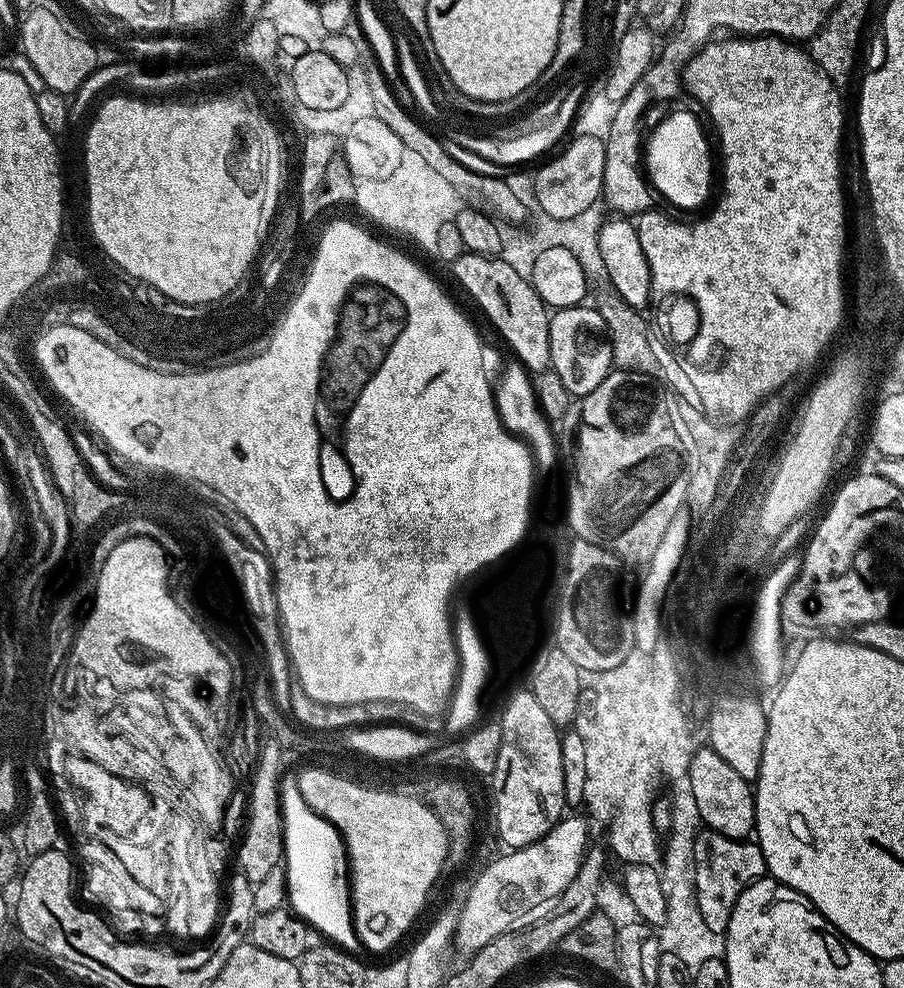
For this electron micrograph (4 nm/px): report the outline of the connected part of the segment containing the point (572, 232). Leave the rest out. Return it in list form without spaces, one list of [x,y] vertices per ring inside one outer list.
[[[514,170],[504,177],[513,195],[520,199],[521,205],[525,207],[528,214],[526,228],[504,228],[502,234],[501,259],[508,266],[513,267],[517,273],[523,277],[531,279],[534,270],[534,261],[545,250],[554,249],[555,246],[562,246],[563,249],[570,250],[582,265],[583,272],[588,276],[589,281],[605,281],[607,279],[606,266],[603,265],[601,250],[598,249],[598,234],[602,223],[599,211],[596,208],[582,210],[582,213],[572,219],[554,219],[545,213],[539,205],[536,197],[536,185],[531,173],[522,172],[526,170]]]

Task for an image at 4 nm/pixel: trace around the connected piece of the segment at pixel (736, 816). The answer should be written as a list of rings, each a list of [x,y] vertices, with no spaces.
[[[709,746],[697,747],[689,764],[689,776],[691,789],[694,790],[694,799],[698,804],[700,823],[705,829],[718,834],[726,834],[726,838],[734,838],[735,840],[747,840],[753,835],[756,827],[756,797],[753,785],[744,780],[742,775],[738,774],[720,754]]]

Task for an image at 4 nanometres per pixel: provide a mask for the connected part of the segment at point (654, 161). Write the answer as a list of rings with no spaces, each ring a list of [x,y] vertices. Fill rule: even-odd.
[[[674,110],[655,126],[649,138],[647,135],[644,169],[649,185],[659,197],[666,198],[672,205],[682,210],[694,210],[705,203],[706,206],[713,195],[712,168],[714,172],[708,140],[694,113]]]

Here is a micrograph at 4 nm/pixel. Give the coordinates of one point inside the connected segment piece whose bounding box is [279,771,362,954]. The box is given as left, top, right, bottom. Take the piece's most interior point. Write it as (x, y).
(315, 862)

